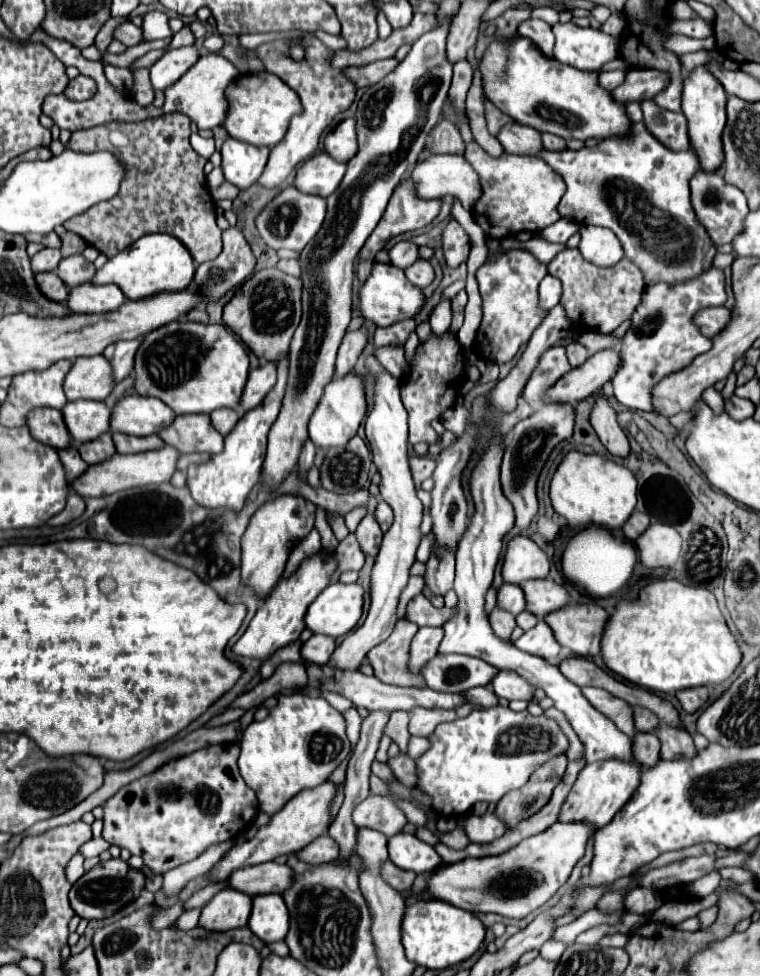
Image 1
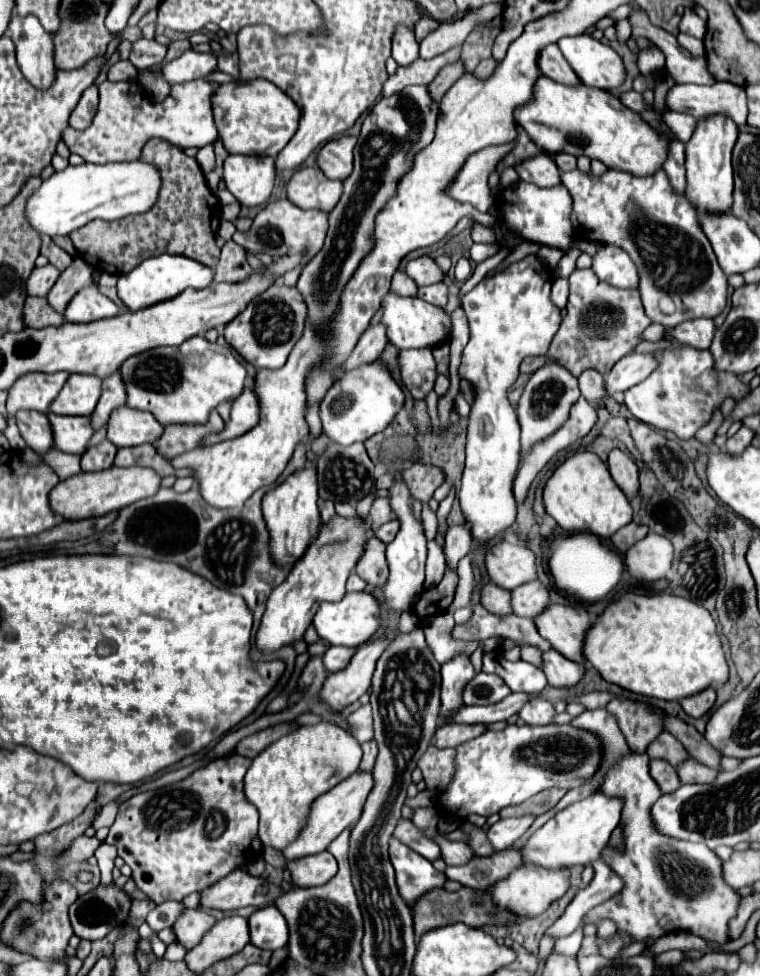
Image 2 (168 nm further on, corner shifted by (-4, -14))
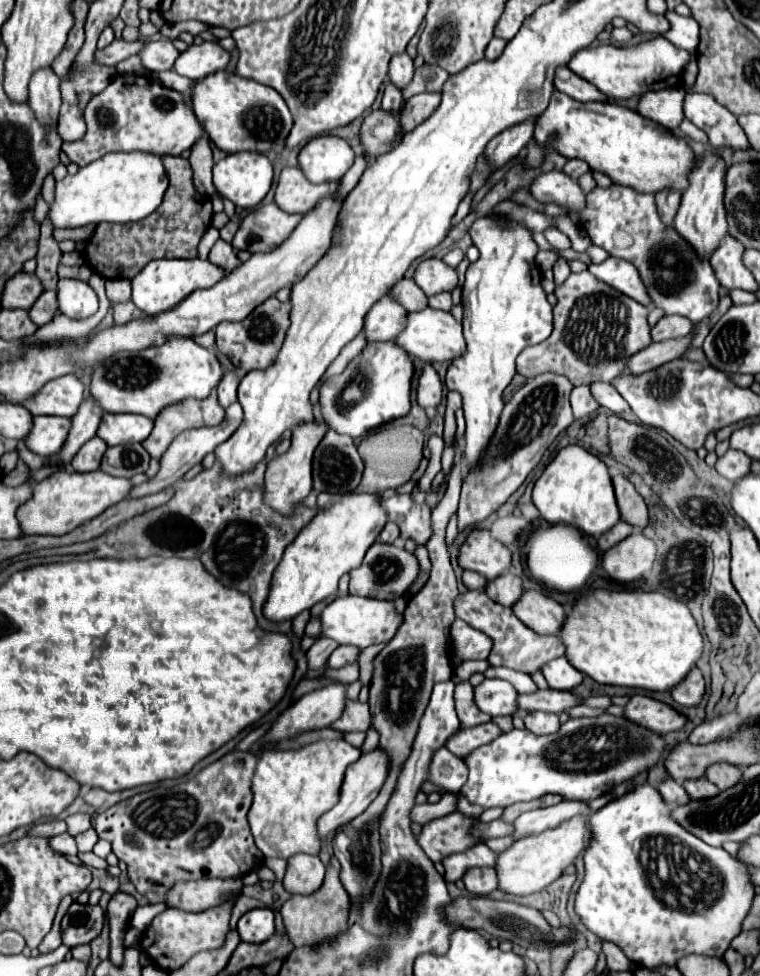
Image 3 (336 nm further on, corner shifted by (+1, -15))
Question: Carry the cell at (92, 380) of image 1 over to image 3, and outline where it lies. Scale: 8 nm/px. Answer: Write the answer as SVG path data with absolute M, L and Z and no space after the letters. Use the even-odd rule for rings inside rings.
M66 374L48 382L32 400L24 400L24 408L30 414L50 414L50 416L74 416L82 402L84 386L74 374Z

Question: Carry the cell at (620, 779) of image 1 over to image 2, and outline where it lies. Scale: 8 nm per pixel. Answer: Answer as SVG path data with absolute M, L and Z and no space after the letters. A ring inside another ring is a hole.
M595 791L589 797L571 803L529 837L529 841L523 845L523 861L547 869L589 865L593 859L601 855L603 847L609 841L611 831L619 825L621 809L623 809L623 799L609 797L603 791Z

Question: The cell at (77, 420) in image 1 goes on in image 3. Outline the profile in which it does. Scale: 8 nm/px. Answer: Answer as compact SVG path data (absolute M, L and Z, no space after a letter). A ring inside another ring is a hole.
M34 416L32 432L24 442L38 456L54 456L66 442L70 430L70 418L62 416Z

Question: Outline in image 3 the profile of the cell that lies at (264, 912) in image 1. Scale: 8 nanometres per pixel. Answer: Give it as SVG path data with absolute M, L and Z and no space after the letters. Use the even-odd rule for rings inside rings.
M254 908L248 910L240 920L238 920L238 934L244 942L254 942L260 944L268 940L274 934L274 912L270 908Z

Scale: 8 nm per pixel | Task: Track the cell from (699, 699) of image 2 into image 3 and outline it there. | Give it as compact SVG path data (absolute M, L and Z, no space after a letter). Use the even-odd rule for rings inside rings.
M694 668L676 688L672 688L672 698L682 706L696 706L704 696L704 678L698 668Z

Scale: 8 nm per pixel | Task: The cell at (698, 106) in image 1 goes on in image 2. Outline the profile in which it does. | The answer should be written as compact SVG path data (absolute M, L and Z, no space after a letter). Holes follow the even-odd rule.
M717 113L705 117L697 123L693 137L687 141L687 199L697 207L697 211L723 213L731 209L733 203L733 167L731 167L731 151L737 141L739 127L725 115Z

